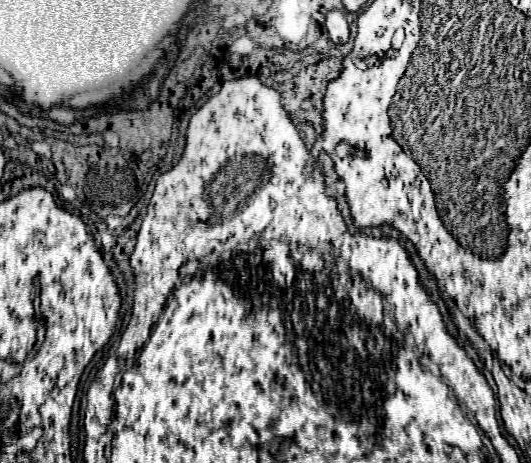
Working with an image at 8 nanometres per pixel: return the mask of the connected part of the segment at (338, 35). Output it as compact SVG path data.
M330 11L326 15L326 29L328 29L328 35L334 43L346 43L348 41L348 35L350 35L348 21L344 19L344 15L340 11Z

